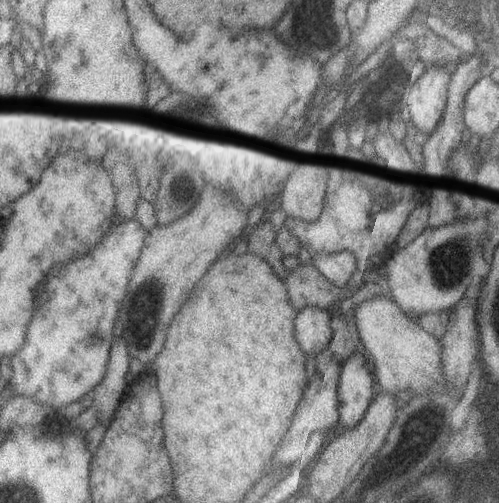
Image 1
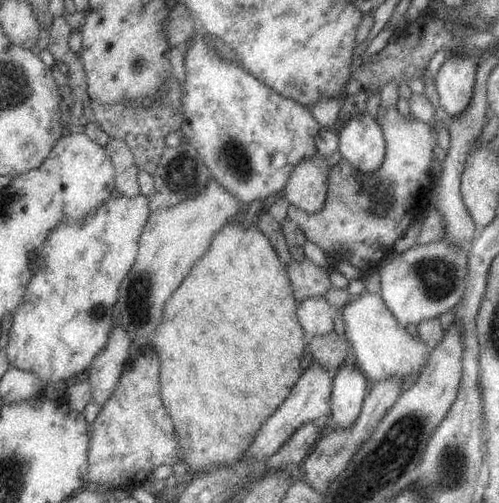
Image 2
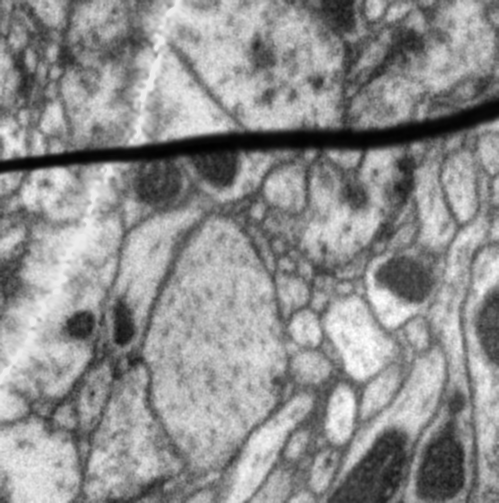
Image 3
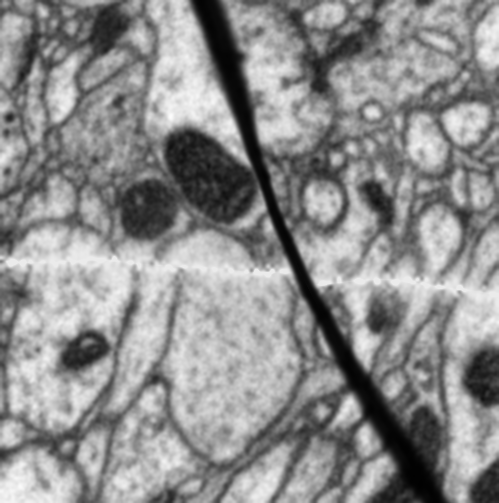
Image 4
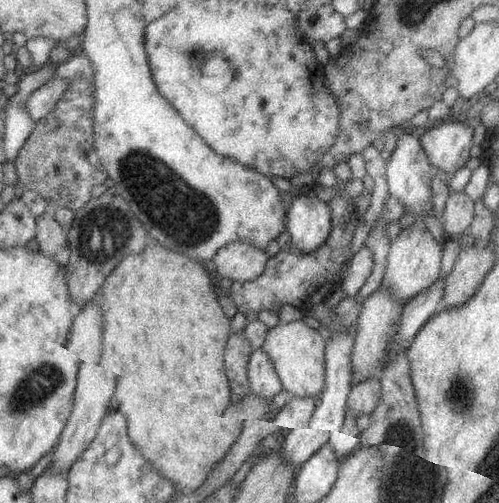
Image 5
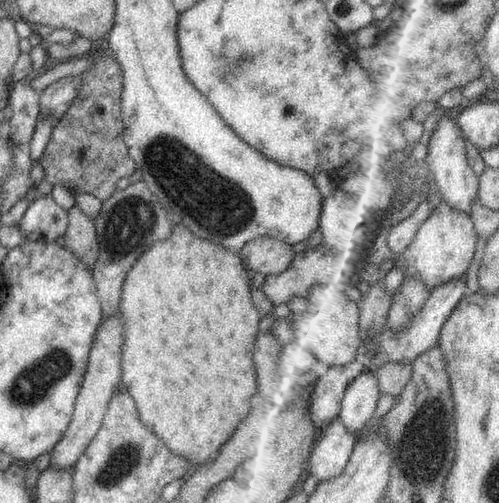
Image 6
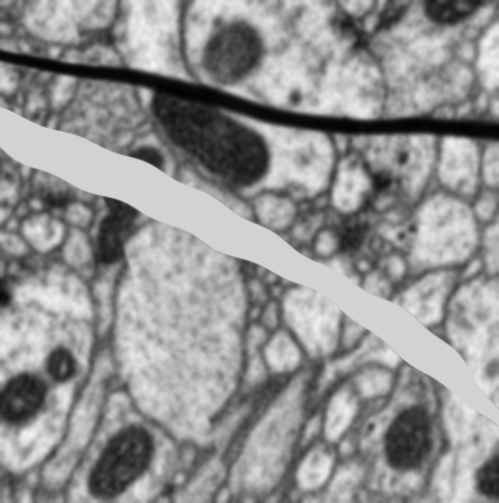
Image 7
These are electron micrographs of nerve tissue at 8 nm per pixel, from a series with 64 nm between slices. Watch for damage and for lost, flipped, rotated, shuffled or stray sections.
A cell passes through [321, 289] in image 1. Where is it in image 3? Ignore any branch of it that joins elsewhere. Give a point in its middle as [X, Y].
[293, 292]

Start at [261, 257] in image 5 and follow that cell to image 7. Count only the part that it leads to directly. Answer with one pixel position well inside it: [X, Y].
[276, 212]

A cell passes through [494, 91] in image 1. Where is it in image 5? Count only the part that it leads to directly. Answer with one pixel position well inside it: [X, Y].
[448, 145]

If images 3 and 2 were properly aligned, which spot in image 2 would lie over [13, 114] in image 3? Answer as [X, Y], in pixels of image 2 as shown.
[34, 58]

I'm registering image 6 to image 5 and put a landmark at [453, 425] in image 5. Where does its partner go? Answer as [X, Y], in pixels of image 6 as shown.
[492, 397]

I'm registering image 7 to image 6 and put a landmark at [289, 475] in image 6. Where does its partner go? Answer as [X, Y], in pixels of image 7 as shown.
[277, 479]

